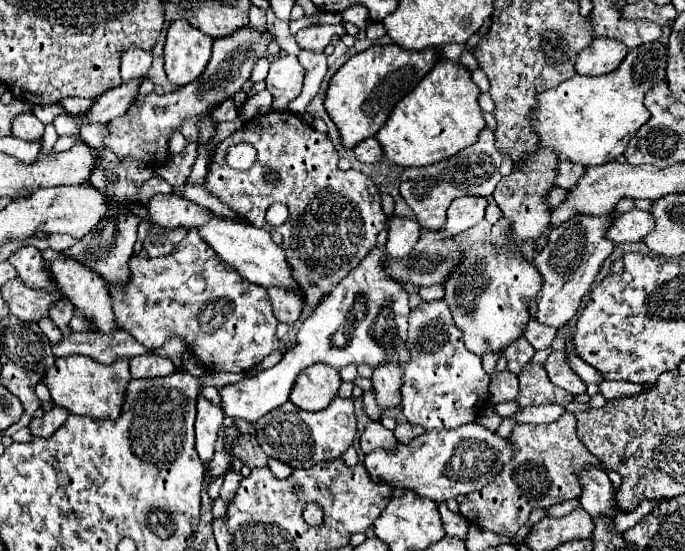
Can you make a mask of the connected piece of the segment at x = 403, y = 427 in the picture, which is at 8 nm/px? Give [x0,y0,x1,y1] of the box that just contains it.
[393,424,425,444]

